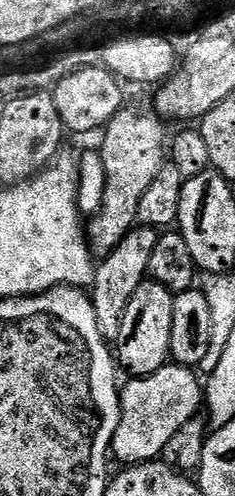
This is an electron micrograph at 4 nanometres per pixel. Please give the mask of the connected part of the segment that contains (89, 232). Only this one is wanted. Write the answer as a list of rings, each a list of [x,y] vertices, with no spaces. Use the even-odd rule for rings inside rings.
[[[124,107],[101,134],[100,152],[104,159],[104,171],[108,175],[108,188],[104,191],[100,211],[89,218],[85,226],[86,240],[95,258],[107,257],[135,228],[140,199],[144,199],[144,191],[148,191],[152,179],[156,179],[156,171],[160,171],[168,157],[164,144],[167,140],[166,129],[162,125],[165,125],[163,118],[153,112],[141,113],[138,109]]]

